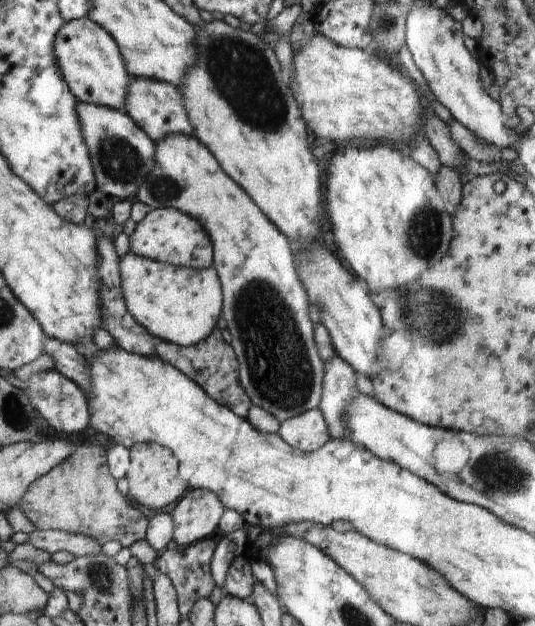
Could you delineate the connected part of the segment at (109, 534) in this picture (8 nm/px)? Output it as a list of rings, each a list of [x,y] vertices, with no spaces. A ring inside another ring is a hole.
[[[97,445],[79,447],[65,462],[58,463],[29,486],[17,505],[37,530],[81,534],[96,539],[101,545],[115,540],[122,547],[146,539],[147,516],[119,493],[109,468],[109,456]]]

